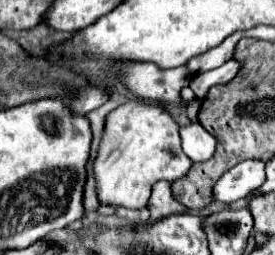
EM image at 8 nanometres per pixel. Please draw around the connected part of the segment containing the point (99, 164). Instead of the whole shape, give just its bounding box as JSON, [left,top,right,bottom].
[93,98,193,210]

